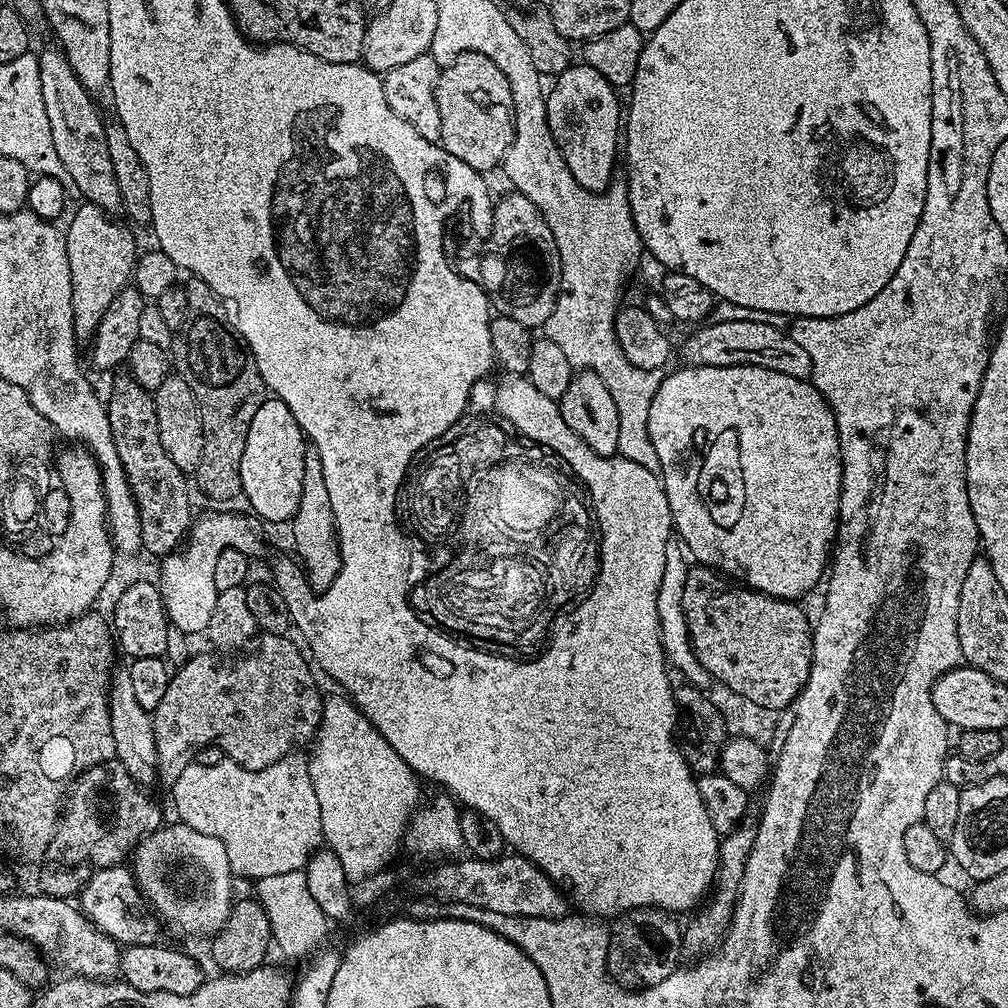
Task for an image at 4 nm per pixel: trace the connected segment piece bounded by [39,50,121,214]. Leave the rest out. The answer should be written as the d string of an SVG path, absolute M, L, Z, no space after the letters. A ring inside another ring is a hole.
M43 52L40 57L40 77L42 78L42 103L46 106L46 118L50 118L50 134L54 138L54 150L58 150L58 158L62 158L62 166L70 173L74 188L84 195L83 199L96 204L105 212L112 214L121 207L118 181L114 178L114 166L110 163L110 149L106 146L106 120L100 117L96 109L93 93L82 86L82 82L74 74L67 57L61 52Z

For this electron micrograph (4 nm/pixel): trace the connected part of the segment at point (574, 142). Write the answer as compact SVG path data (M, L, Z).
M573 62L553 84L546 92L548 125L570 174L577 178L610 175L616 168L616 147L622 144L622 104L620 108L617 89L594 66L583 62Z

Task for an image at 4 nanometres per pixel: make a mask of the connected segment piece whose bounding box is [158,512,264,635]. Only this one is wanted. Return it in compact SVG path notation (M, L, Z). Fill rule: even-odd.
M208 512L200 517L200 515L193 521L192 526L189 529L188 535L185 539L184 545L181 545L180 548L178 548L175 552L168 553L167 556L163 557L161 559L160 564L162 564L160 568L160 580L158 579L158 587L160 590L160 593L163 596L163 602L164 602L164 608L167 610L167 616L169 625L176 631L176 629L184 634L198 634L200 635L202 633L205 633L208 629L208 626L210 624L210 619L213 617L214 614L214 605L217 602L217 594L218 590L216 585L214 584L214 564L218 562L218 557L220 554L222 554L222 550L224 549L238 549L242 553L246 553L249 558L256 558L256 555L258 555L264 548L264 544L262 542L262 530L260 527L262 527L261 521L259 519L256 519L253 515L247 514L248 516L244 514L236 514L234 512Z

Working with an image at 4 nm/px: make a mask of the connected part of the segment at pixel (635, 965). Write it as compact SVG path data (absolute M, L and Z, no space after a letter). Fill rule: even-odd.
M631 908L611 921L607 975L621 986L637 990L658 985L678 968L682 957L682 924L662 908Z

